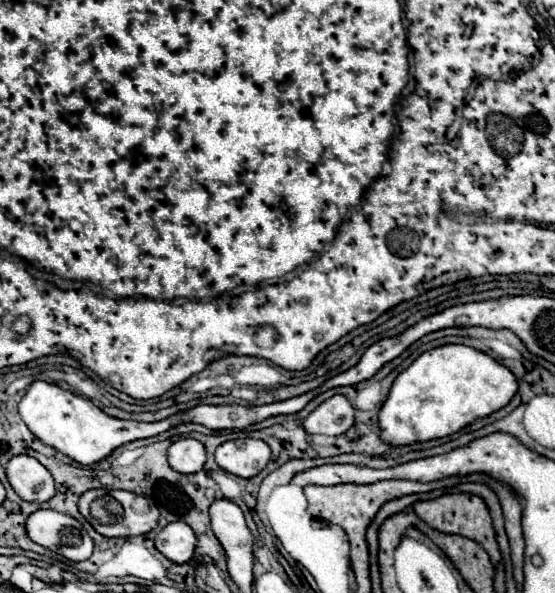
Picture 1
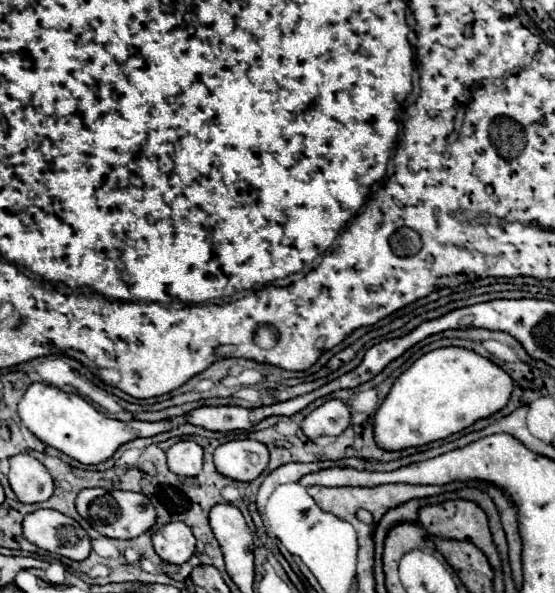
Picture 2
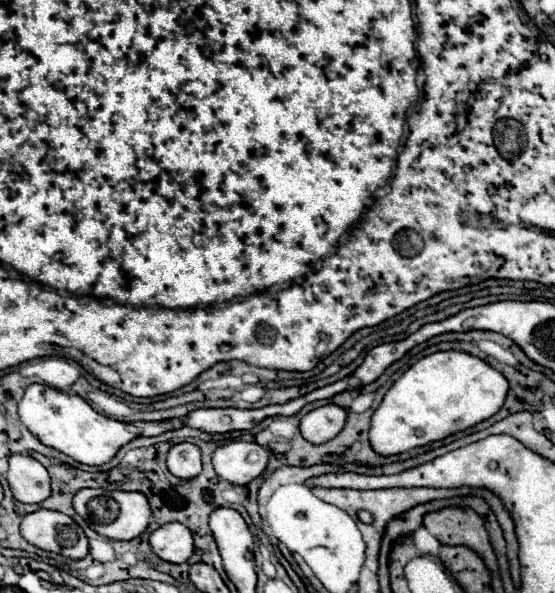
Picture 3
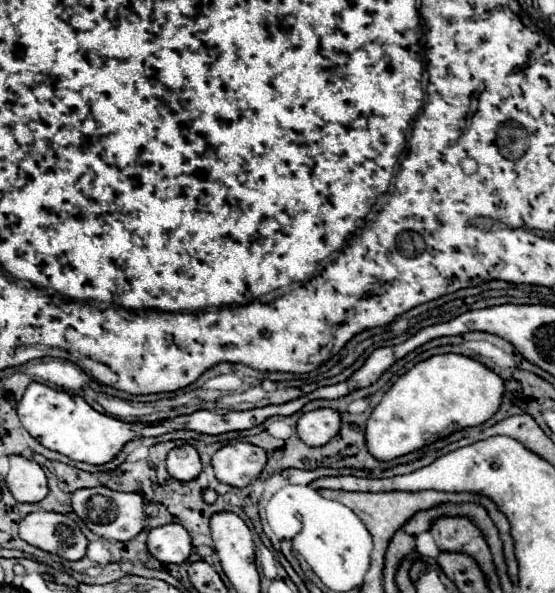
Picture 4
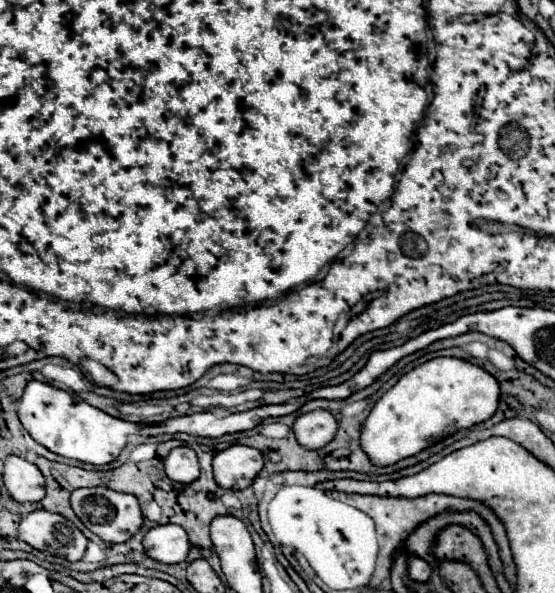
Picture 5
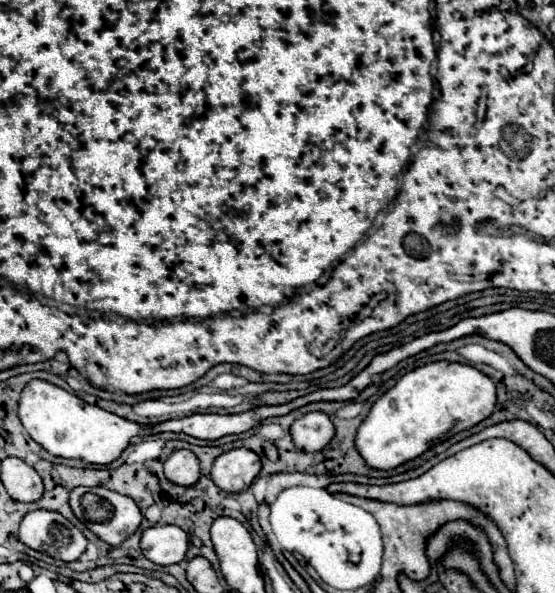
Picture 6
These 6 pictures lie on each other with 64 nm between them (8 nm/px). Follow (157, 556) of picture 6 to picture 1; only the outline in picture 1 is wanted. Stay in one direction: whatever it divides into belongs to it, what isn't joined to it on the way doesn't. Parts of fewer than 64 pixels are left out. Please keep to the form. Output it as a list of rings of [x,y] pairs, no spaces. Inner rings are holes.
[[[172,522],[164,526],[154,538],[156,550],[174,564],[190,562],[196,550],[196,536],[186,522]]]

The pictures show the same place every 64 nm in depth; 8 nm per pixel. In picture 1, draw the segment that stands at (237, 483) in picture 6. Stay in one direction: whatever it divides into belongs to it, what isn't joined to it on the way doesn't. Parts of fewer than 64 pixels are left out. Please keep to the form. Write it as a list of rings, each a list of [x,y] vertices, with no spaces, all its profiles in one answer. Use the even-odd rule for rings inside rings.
[[[238,438],[216,448],[216,464],[234,476],[254,478],[270,462],[270,448],[262,440]]]

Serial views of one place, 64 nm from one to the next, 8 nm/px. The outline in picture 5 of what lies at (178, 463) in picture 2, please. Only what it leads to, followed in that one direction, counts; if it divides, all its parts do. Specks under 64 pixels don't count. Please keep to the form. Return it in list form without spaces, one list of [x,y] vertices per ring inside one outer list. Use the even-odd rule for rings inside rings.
[[[188,446],[174,448],[166,458],[166,474],[170,480],[180,484],[190,484],[200,476],[200,464],[196,452]]]

